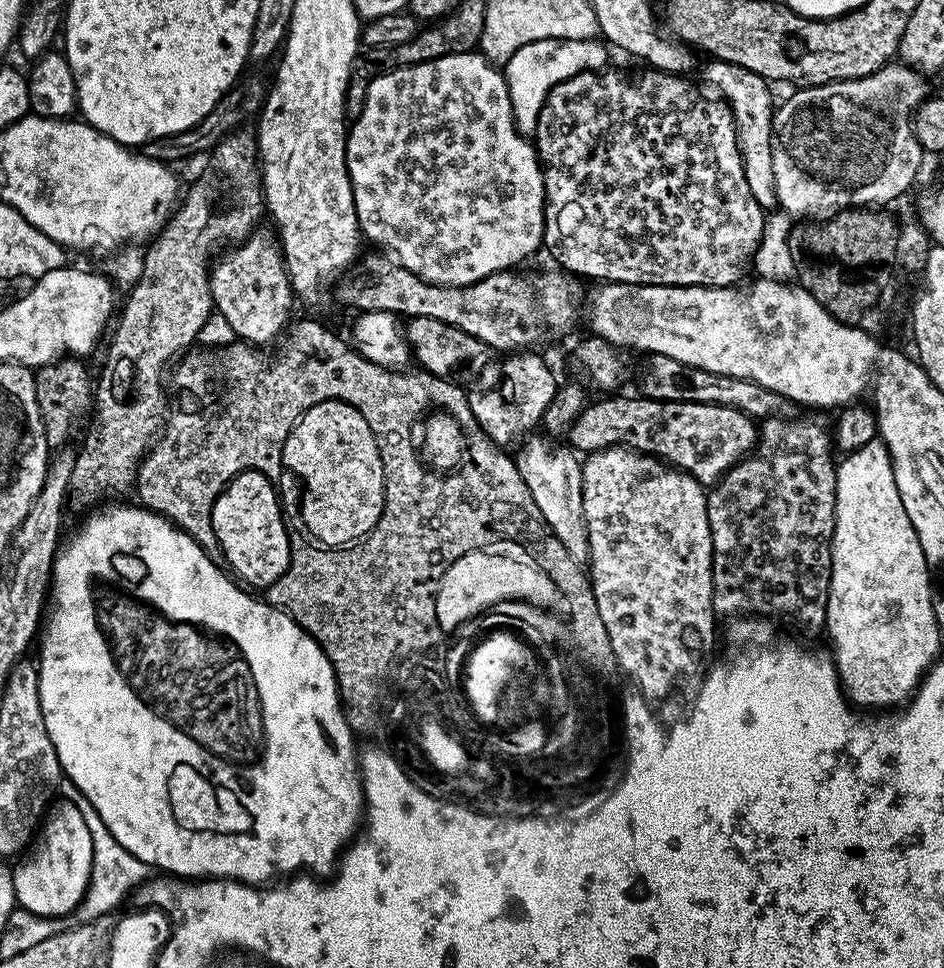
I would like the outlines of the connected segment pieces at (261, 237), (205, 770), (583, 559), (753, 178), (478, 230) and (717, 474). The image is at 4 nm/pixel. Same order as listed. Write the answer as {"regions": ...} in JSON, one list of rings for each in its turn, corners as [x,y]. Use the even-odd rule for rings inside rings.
{"regions":[[[[253,231],[245,243],[228,250],[232,252],[226,253],[217,264],[215,261],[208,281],[215,311],[224,315],[225,322],[236,335],[233,337],[253,346],[268,346],[271,340],[279,341],[289,327],[288,315],[292,312],[294,293],[279,243],[260,231]]],[[[110,502],[110,503],[107,503],[107,504],[106,504],[106,505],[108,505],[108,504],[110,504],[110,505],[108,505],[108,506],[107,506],[107,507],[106,507],[106,508],[102,508],[102,507],[104,507],[104,506],[100,506],[100,507],[97,507],[97,508],[96,508],[96,509],[95,509],[95,510],[92,510],[92,511],[89,511],[89,512],[88,512],[88,513],[87,513],[87,515],[85,515],[85,516],[84,516],[84,517],[86,517],[86,518],[85,518],[85,520],[84,520],[84,521],[82,521],[82,522],[81,522],[81,524],[80,524],[80,529],[78,529],[78,530],[77,530],[77,532],[76,532],[76,533],[74,533],[74,534],[73,534],[73,536],[72,536],[72,537],[70,537],[70,538],[69,538],[69,540],[68,540],[68,537],[67,537],[67,539],[65,539],[65,540],[64,540],[64,541],[63,541],[63,543],[61,543],[61,544],[60,544],[60,546],[59,546],[59,548],[58,548],[58,551],[57,551],[57,553],[56,553],[56,555],[55,555],[55,557],[54,557],[54,559],[53,559],[53,562],[52,562],[52,577],[51,577],[51,579],[50,579],[50,607],[49,607],[49,608],[48,608],[48,609],[47,609],[47,612],[46,612],[46,619],[45,619],[45,620],[44,620],[44,621],[43,621],[43,624],[42,624],[42,635],[41,635],[41,636],[40,636],[40,637],[39,637],[39,640],[38,640],[38,648],[39,648],[39,644],[40,644],[40,660],[39,660],[39,659],[38,659],[38,698],[39,698],[39,699],[40,699],[40,705],[41,705],[41,706],[42,706],[42,718],[43,718],[43,719],[44,719],[44,721],[45,721],[45,722],[46,722],[46,734],[50,734],[50,742],[54,742],[54,750],[55,750],[55,751],[56,751],[56,753],[57,753],[57,754],[58,754],[58,762],[59,762],[59,763],[60,763],[60,770],[61,770],[61,773],[63,773],[63,775],[64,775],[64,776],[65,776],[65,777],[67,777],[67,779],[68,779],[68,780],[69,780],[69,781],[70,781],[70,783],[71,783],[71,784],[73,784],[73,785],[74,785],[74,786],[78,786],[78,790],[79,790],[79,791],[80,791],[80,793],[82,793],[82,794],[83,794],[83,795],[84,795],[84,796],[85,796],[85,797],[86,797],[86,798],[87,798],[87,800],[88,800],[88,801],[90,801],[90,802],[91,802],[91,803],[92,803],[92,805],[93,805],[93,806],[94,806],[94,810],[98,810],[98,814],[99,814],[99,815],[100,815],[100,817],[101,817],[101,818],[102,818],[102,822],[106,822],[106,826],[107,826],[107,827],[108,827],[108,829],[109,829],[109,830],[110,830],[110,834],[114,834],[114,838],[118,838],[118,842],[119,842],[119,843],[120,843],[120,845],[121,845],[121,846],[123,846],[123,848],[125,848],[125,849],[126,849],[126,850],[130,850],[130,854],[134,854],[134,855],[135,855],[135,856],[136,856],[136,857],[137,857],[137,858],[138,858],[138,859],[139,859],[139,860],[140,860],[140,861],[142,861],[142,863],[143,863],[143,864],[146,864],[146,865],[148,865],[148,867],[149,867],[149,869],[152,869],[152,870],[156,870],[156,868],[161,868],[161,870],[162,870],[162,871],[164,871],[164,872],[161,872],[161,873],[164,873],[164,874],[171,874],[171,875],[172,875],[172,876],[173,876],[173,877],[176,877],[176,878],[223,878],[223,879],[225,879],[225,880],[239,880],[239,881],[240,881],[240,883],[242,883],[242,884],[254,884],[254,885],[257,885],[257,886],[264,886],[264,885],[267,885],[267,884],[268,884],[268,883],[269,883],[269,882],[272,882],[272,881],[275,881],[275,880],[276,880],[276,879],[277,879],[277,878],[288,878],[288,877],[291,877],[291,876],[292,876],[292,875],[293,875],[293,874],[300,874],[300,873],[303,873],[303,872],[305,872],[305,873],[308,873],[308,874],[311,874],[311,875],[312,875],[312,876],[313,876],[313,877],[316,877],[316,878],[324,878],[324,877],[327,877],[327,876],[328,876],[328,875],[329,875],[329,873],[331,873],[331,872],[332,872],[332,871],[333,871],[333,869],[335,869],[335,868],[336,868],[336,867],[337,867],[337,864],[338,864],[338,861],[339,861],[339,859],[340,859],[340,857],[341,857],[341,855],[342,855],[342,853],[343,853],[343,852],[344,852],[344,851],[345,851],[345,849],[347,849],[347,848],[348,848],[348,847],[349,847],[349,845],[351,845],[351,843],[352,843],[352,841],[353,841],[353,839],[354,839],[354,837],[355,837],[355,836],[356,836],[356,835],[357,835],[357,832],[356,832],[356,827],[358,827],[358,826],[359,826],[359,824],[360,824],[360,827],[361,827],[361,824],[362,824],[362,817],[363,817],[363,816],[364,816],[364,815],[365,815],[365,812],[366,812],[366,809],[365,809],[365,806],[364,806],[364,786],[363,786],[363,784],[361,784],[361,783],[360,783],[360,765],[359,765],[359,763],[358,763],[358,747],[357,747],[357,748],[356,748],[356,740],[357,740],[357,737],[356,737],[356,736],[355,736],[355,735],[354,735],[354,733],[353,733],[353,731],[352,731],[352,728],[351,728],[351,727],[350,727],[350,725],[348,725],[348,723],[347,723],[347,722],[346,722],[346,718],[345,718],[345,717],[344,717],[344,710],[343,710],[343,708],[341,708],[341,707],[340,707],[340,690],[339,690],[339,688],[337,688],[337,687],[336,687],[336,672],[335,672],[335,671],[334,671],[334,670],[333,670],[333,668],[332,668],[332,664],[331,664],[331,663],[330,663],[330,662],[329,662],[329,660],[328,660],[328,659],[327,659],[327,658],[326,658],[326,654],[325,654],[325,653],[324,653],[324,651],[323,651],[323,650],[321,650],[321,649],[320,649],[320,647],[319,647],[319,646],[318,646],[318,642],[317,642],[317,641],[316,641],[316,640],[315,640],[315,639],[314,639],[314,638],[313,638],[313,636],[310,636],[310,635],[308,635],[308,634],[307,634],[307,633],[306,633],[306,632],[305,632],[305,631],[304,631],[304,630],[303,630],[303,629],[301,629],[301,628],[300,628],[300,627],[299,627],[299,626],[298,626],[298,625],[296,625],[296,624],[295,624],[295,622],[294,622],[294,621],[292,621],[292,617],[291,617],[291,616],[289,616],[289,615],[288,615],[288,613],[287,613],[287,612],[281,612],[281,611],[280,611],[280,609],[279,609],[279,608],[274,608],[274,607],[272,607],[272,605],[271,605],[271,604],[269,604],[269,603],[267,603],[267,602],[265,602],[265,601],[264,601],[264,600],[263,600],[263,599],[260,599],[260,600],[261,600],[261,601],[260,601],[260,600],[255,600],[255,598],[254,598],[254,597],[252,597],[252,596],[247,596],[247,594],[246,594],[246,593],[244,593],[244,592],[243,592],[243,590],[244,590],[244,591],[245,591],[245,589],[244,589],[244,588],[243,588],[243,587],[241,587],[241,585],[240,585],[240,584],[239,584],[239,583],[237,583],[237,581],[236,581],[236,580],[235,580],[235,579],[233,579],[233,577],[232,577],[232,576],[231,576],[231,575],[229,575],[229,573],[228,573],[228,572],[227,572],[227,574],[228,574],[228,576],[229,576],[229,577],[228,577],[228,576],[227,576],[227,574],[226,574],[226,573],[224,573],[224,572],[223,572],[223,570],[222,570],[222,569],[220,569],[220,568],[219,568],[219,566],[218,566],[218,565],[216,565],[216,563],[217,563],[217,561],[216,561],[216,560],[215,560],[215,559],[213,559],[213,557],[211,557],[211,556],[208,556],[208,555],[207,555],[207,554],[205,554],[205,552],[204,552],[204,551],[203,551],[203,550],[202,550],[202,546],[201,546],[201,545],[200,545],[200,544],[199,544],[199,542],[198,542],[198,541],[196,541],[196,539],[195,539],[195,538],[194,538],[194,537],[192,537],[192,536],[188,536],[188,535],[186,535],[186,533],[185,533],[185,532],[183,532],[183,530],[182,530],[182,529],[181,529],[181,528],[177,528],[177,527],[176,527],[176,525],[175,525],[175,524],[173,524],[173,523],[172,523],[172,521],[170,521],[170,520],[168,520],[168,519],[166,519],[166,517],[165,517],[165,516],[160,516],[160,515],[159,515],[159,514],[157,514],[157,513],[156,513],[156,512],[149,512],[149,511],[148,511],[148,509],[147,509],[147,508],[145,508],[145,507],[143,507],[143,506],[135,506],[135,507],[136,507],[136,508],[131,508],[131,506],[130,506],[130,505],[128,505],[128,504],[126,504],[126,503],[128,503],[128,502]]],[[[528,438],[519,445],[520,453],[514,459],[534,502],[538,502],[538,510],[542,510],[542,518],[548,524],[558,542],[566,546],[566,551],[581,566],[588,563],[588,535],[582,510],[582,470],[581,461],[575,451],[567,447],[552,448],[549,441]]],[[[715,58],[707,61],[704,76],[721,92],[723,99],[732,109],[732,117],[736,121],[736,136],[740,140],[740,157],[744,163],[744,173],[748,176],[750,194],[765,210],[775,209],[776,186],[772,173],[772,117],[774,103],[769,81],[737,64]]],[[[479,51],[450,54],[425,64],[405,64],[381,72],[374,77],[366,90],[362,114],[351,121],[346,146],[346,167],[352,183],[356,217],[363,239],[377,244],[377,249],[394,257],[395,263],[410,270],[428,284],[440,284],[443,288],[464,288],[495,272],[515,269],[527,256],[541,251],[544,243],[544,170],[536,155],[535,143],[516,129],[512,99],[505,73]]],[[[620,395],[600,398],[604,400],[589,403],[581,410],[566,437],[577,453],[600,452],[603,448],[617,446],[633,448],[646,456],[655,456],[681,472],[688,472],[700,484],[711,486],[718,484],[757,445],[757,421],[738,408]]]]}

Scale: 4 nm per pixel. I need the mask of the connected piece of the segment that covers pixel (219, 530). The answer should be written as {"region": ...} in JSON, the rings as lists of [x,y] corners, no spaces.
{"region":[[[227,485],[220,493],[219,498],[215,500],[211,510],[213,539],[216,539],[219,543],[223,559],[226,558],[235,570],[233,570],[233,573],[245,585],[250,584],[260,588],[260,590],[266,590],[276,582],[286,572],[290,562],[292,540],[288,538],[278,498],[280,498],[279,493],[270,486]]]}

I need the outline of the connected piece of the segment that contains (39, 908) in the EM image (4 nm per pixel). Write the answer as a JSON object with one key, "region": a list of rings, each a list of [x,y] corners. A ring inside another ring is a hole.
{"region":[[[66,799],[59,803],[47,809],[26,855],[19,861],[21,864],[12,868],[17,905],[44,917],[65,917],[66,912],[73,913],[83,899],[92,869],[90,830],[86,830],[78,806]]]}

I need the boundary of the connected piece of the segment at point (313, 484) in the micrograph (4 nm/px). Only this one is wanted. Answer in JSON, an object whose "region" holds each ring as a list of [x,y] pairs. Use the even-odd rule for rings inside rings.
{"region":[[[342,400],[318,402],[297,418],[279,448],[283,467],[299,481],[299,487],[304,492],[300,500],[300,520],[317,545],[325,549],[345,549],[363,540],[374,530],[384,509],[385,473],[382,464],[386,456],[376,443],[376,436],[371,432],[369,423],[354,406]]]}

